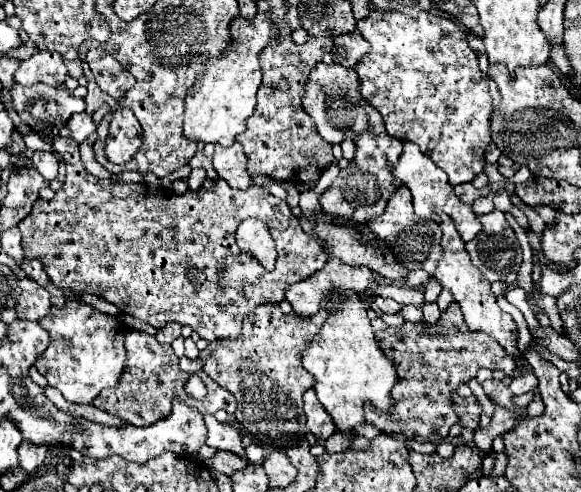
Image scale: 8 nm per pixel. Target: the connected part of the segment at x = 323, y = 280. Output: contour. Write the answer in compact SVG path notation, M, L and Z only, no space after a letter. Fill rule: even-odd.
M330 257L322 271L316 271L302 283L294 283L286 291L286 299L300 315L314 315L322 307L324 299L328 299L328 291L354 289L364 293L370 285L370 279L372 271L368 267L352 267L336 257Z

